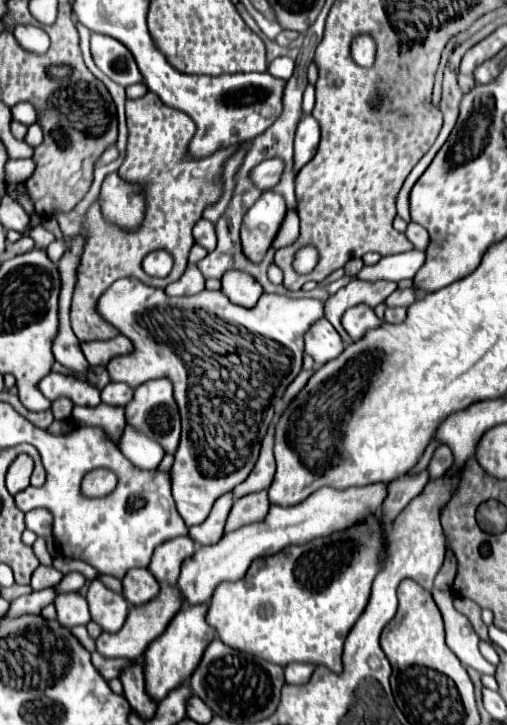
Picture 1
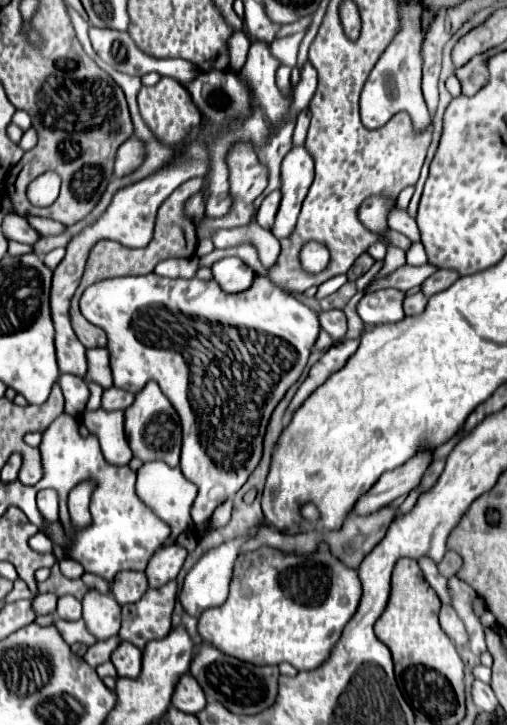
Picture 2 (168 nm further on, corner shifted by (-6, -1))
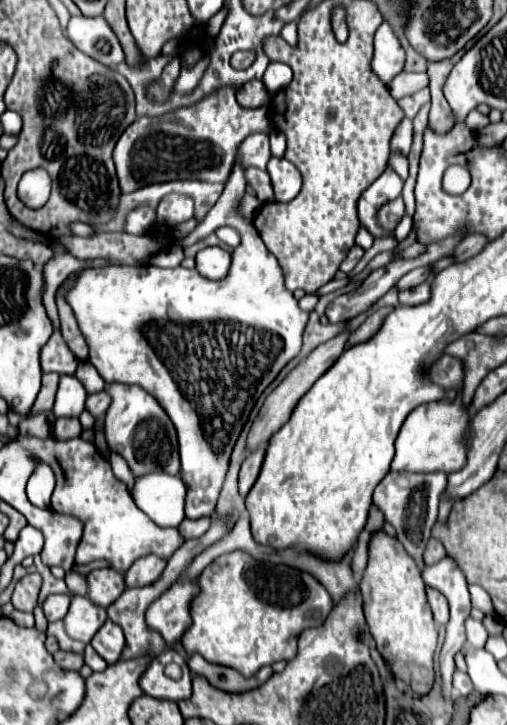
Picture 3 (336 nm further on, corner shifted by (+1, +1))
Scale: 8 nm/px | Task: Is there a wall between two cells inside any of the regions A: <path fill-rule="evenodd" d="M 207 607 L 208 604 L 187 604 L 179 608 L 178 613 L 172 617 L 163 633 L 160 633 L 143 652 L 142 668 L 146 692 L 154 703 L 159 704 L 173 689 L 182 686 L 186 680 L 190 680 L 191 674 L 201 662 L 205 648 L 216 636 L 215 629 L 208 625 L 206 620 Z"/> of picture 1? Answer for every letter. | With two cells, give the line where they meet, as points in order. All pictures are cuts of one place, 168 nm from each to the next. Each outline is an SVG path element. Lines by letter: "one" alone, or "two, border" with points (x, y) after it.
A: one

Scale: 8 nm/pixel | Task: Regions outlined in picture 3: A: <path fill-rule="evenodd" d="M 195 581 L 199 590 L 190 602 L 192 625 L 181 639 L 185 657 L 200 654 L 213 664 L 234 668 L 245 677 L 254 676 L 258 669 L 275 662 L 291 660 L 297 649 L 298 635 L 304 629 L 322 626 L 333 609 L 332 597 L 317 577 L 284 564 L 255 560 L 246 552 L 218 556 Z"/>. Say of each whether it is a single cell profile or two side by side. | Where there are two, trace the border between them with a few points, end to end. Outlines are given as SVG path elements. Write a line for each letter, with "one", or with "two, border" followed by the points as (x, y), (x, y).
A: one

